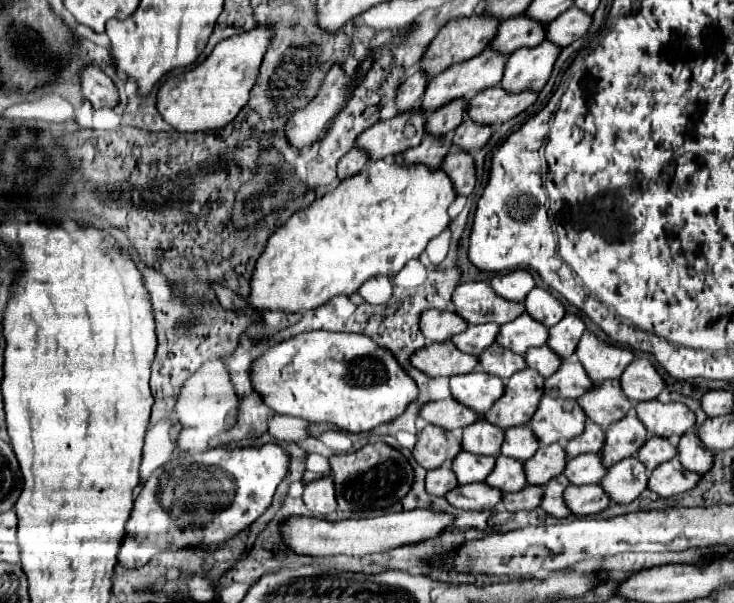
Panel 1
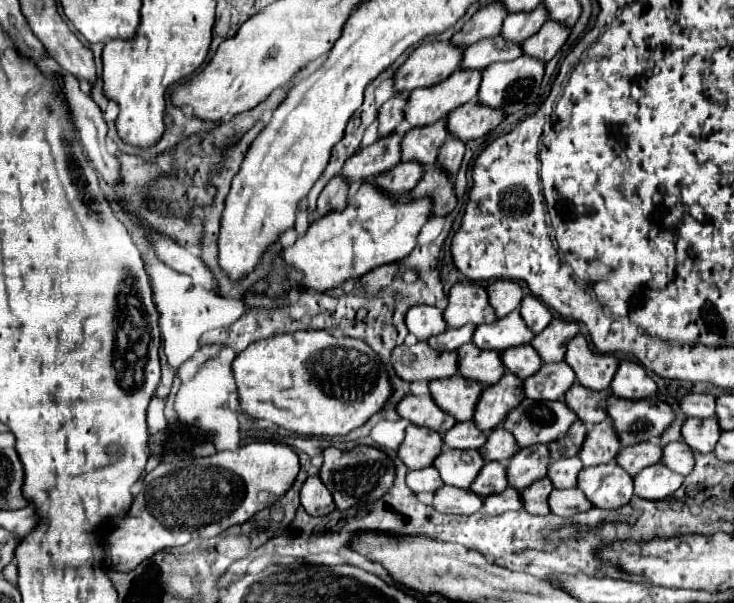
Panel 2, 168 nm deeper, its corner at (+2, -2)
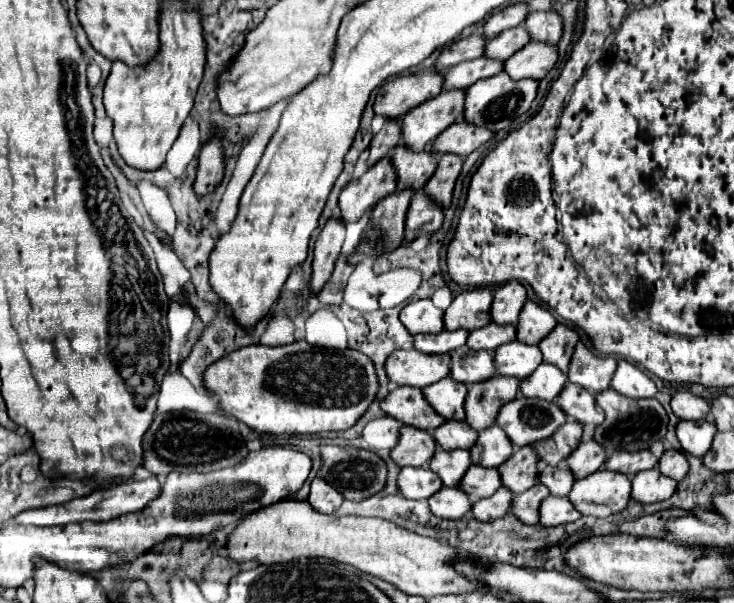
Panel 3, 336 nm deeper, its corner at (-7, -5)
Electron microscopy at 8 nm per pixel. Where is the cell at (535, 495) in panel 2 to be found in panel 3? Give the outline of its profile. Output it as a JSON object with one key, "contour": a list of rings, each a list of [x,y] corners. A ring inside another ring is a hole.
{"contour":[[[540,482],[522,494],[514,494],[510,514],[514,514],[524,524],[538,524],[538,508],[548,494],[548,488],[544,488],[544,484]]]}

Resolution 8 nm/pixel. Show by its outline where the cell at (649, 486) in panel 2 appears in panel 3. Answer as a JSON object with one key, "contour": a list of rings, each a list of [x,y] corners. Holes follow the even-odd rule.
{"contour":[[[658,468],[638,472],[632,478],[632,500],[640,504],[652,504],[652,502],[662,502],[668,500],[676,492],[678,482],[660,474]]]}

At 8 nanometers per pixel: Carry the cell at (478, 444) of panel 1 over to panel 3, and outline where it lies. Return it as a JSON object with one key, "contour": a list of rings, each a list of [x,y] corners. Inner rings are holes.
{"contour":[[[446,420],[432,432],[436,444],[442,450],[456,450],[456,448],[472,448],[476,442],[476,432],[464,420]]]}

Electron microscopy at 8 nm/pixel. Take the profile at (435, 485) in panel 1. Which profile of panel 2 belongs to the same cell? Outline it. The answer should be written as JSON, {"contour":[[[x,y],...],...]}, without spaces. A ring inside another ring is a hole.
{"contour":[[[425,467],[419,471],[409,471],[407,473],[407,485],[411,487],[413,493],[435,493],[435,489],[441,489],[443,481],[439,477],[439,471],[435,467]]]}

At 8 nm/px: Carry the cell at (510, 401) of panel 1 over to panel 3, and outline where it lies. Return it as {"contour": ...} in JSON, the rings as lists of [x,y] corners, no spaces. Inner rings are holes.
{"contour":[[[492,376],[488,380],[468,386],[468,396],[464,402],[466,422],[476,430],[484,430],[496,422],[498,410],[508,400],[518,396],[518,380],[514,376]]]}

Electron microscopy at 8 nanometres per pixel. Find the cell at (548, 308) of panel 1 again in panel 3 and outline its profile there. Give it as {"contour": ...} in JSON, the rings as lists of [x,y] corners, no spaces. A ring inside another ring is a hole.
{"contour":[[[526,302],[516,326],[516,340],[524,344],[538,344],[552,328],[556,318],[536,302]]]}

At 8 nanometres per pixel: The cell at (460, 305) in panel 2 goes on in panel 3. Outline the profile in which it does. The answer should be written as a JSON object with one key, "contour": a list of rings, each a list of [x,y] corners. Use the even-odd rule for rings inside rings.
{"contour":[[[474,288],[458,294],[444,312],[444,328],[476,330],[490,324],[490,304],[492,290],[488,288]]]}

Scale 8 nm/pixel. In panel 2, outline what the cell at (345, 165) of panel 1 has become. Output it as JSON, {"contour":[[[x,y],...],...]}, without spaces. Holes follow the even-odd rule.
{"contour":[[[333,177],[323,193],[319,195],[319,201],[317,201],[317,207],[319,207],[319,213],[325,215],[327,211],[333,211],[333,209],[343,209],[345,203],[347,203],[347,197],[349,197],[349,181],[343,181],[343,177]]]}

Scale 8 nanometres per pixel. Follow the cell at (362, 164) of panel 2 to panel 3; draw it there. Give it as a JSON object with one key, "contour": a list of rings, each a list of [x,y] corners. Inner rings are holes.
{"contour":[[[384,158],[366,174],[344,186],[338,200],[340,220],[344,224],[358,222],[370,208],[374,208],[374,204],[392,192],[396,192],[396,172],[390,158]]]}

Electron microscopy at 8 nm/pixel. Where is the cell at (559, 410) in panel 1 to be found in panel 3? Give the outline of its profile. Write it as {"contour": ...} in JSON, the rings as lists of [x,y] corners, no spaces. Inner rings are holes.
{"contour":[[[524,396],[504,404],[496,418],[496,426],[500,426],[516,446],[528,446],[536,440],[544,440],[564,422],[566,416],[554,402]]]}

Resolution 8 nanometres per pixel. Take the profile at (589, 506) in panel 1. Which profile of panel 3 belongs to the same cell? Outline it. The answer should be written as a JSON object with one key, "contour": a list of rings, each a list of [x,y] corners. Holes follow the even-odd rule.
{"contour":[[[546,496],[546,500],[540,504],[540,524],[546,528],[574,522],[580,516],[582,514],[564,496],[562,498],[560,496]]]}

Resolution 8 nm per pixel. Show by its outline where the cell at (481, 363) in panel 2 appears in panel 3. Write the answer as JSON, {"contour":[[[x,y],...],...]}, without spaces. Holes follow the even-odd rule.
{"contour":[[[468,346],[456,348],[456,352],[450,352],[452,356],[452,368],[450,368],[450,378],[462,384],[474,384],[478,380],[488,380],[490,376],[496,374],[494,368],[494,358],[490,352],[476,352],[470,350]]]}

